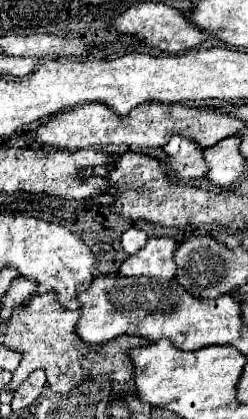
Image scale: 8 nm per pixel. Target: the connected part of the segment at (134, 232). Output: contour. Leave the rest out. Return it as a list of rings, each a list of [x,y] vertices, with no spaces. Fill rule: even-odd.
[[[131,226],[127,232],[123,232],[121,244],[123,244],[123,250],[125,250],[127,254],[135,254],[135,252],[139,252],[139,250],[145,246],[147,239],[148,236],[143,230]]]

